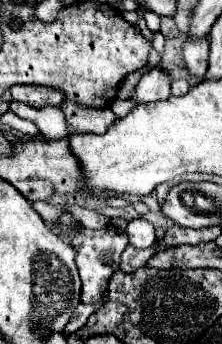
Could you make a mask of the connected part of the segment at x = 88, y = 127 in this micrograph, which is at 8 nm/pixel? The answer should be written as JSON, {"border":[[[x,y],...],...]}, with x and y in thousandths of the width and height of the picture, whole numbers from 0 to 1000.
{"border":[[[288,294],[279,323],[297,334],[297,358],[342,375],[342,387],[477,387],[505,358],[523,358],[541,340],[505,328],[495,311],[468,317],[414,317],[414,311],[369,311],[324,294]]]}

